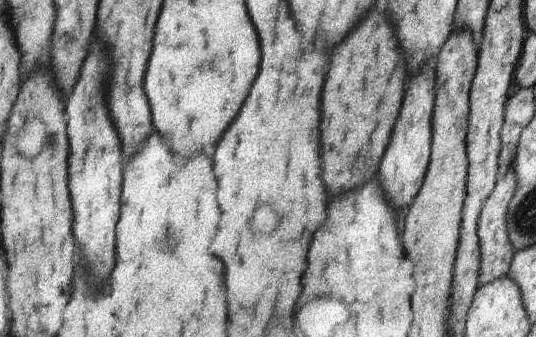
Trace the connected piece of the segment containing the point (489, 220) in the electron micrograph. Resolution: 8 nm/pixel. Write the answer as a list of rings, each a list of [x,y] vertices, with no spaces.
[[[511,169],[499,179],[496,179],[491,193],[486,197],[486,200],[481,204],[477,221],[476,221],[476,236],[478,237],[478,280],[477,287],[491,283],[497,278],[507,275],[510,262],[514,254],[512,245],[508,240],[506,232],[506,207],[515,191],[515,177]]]

